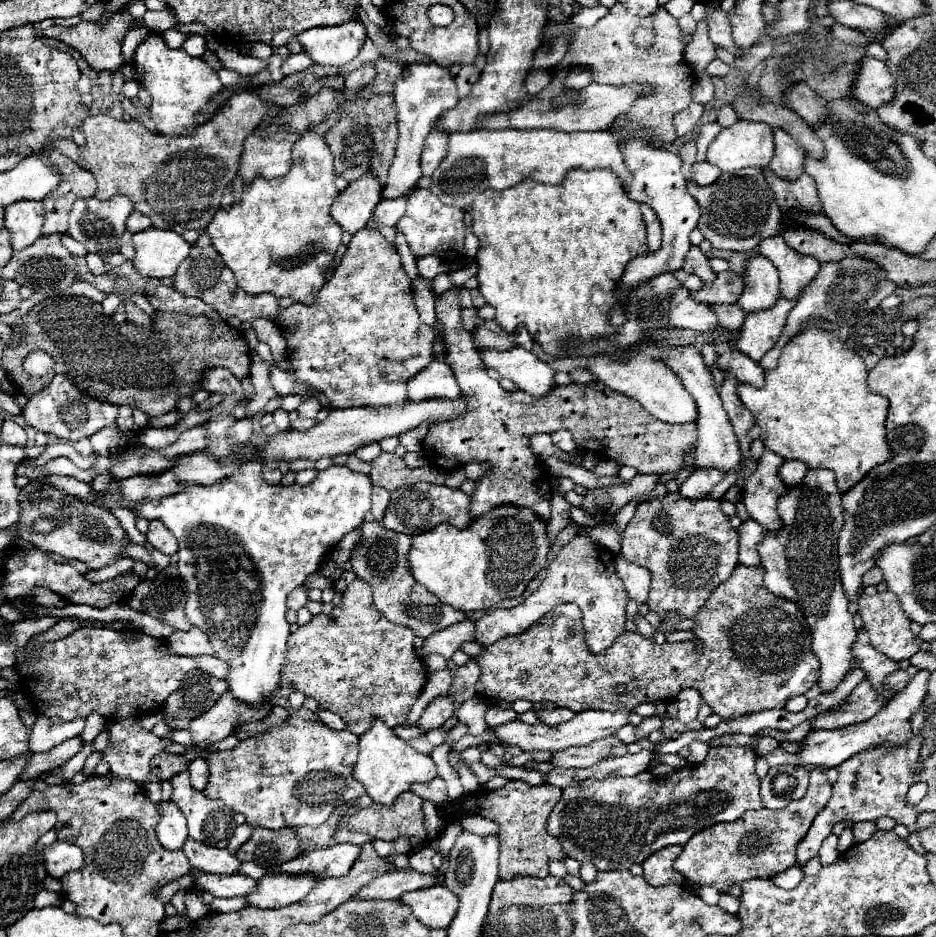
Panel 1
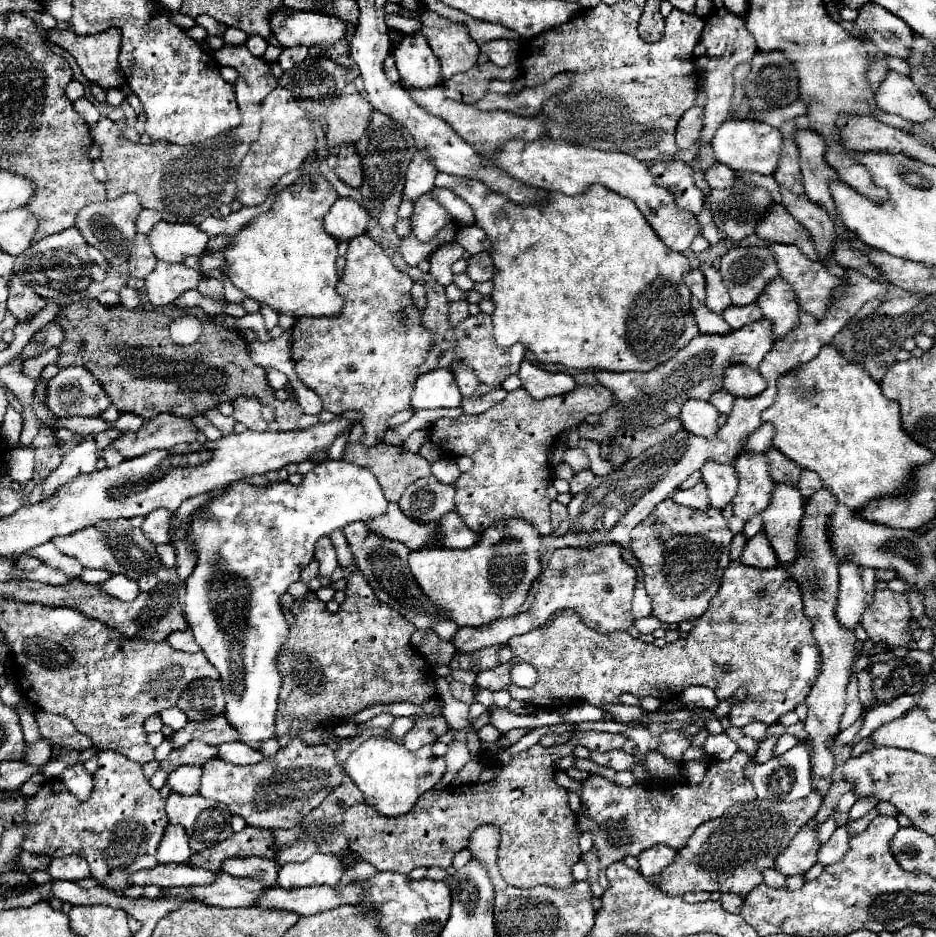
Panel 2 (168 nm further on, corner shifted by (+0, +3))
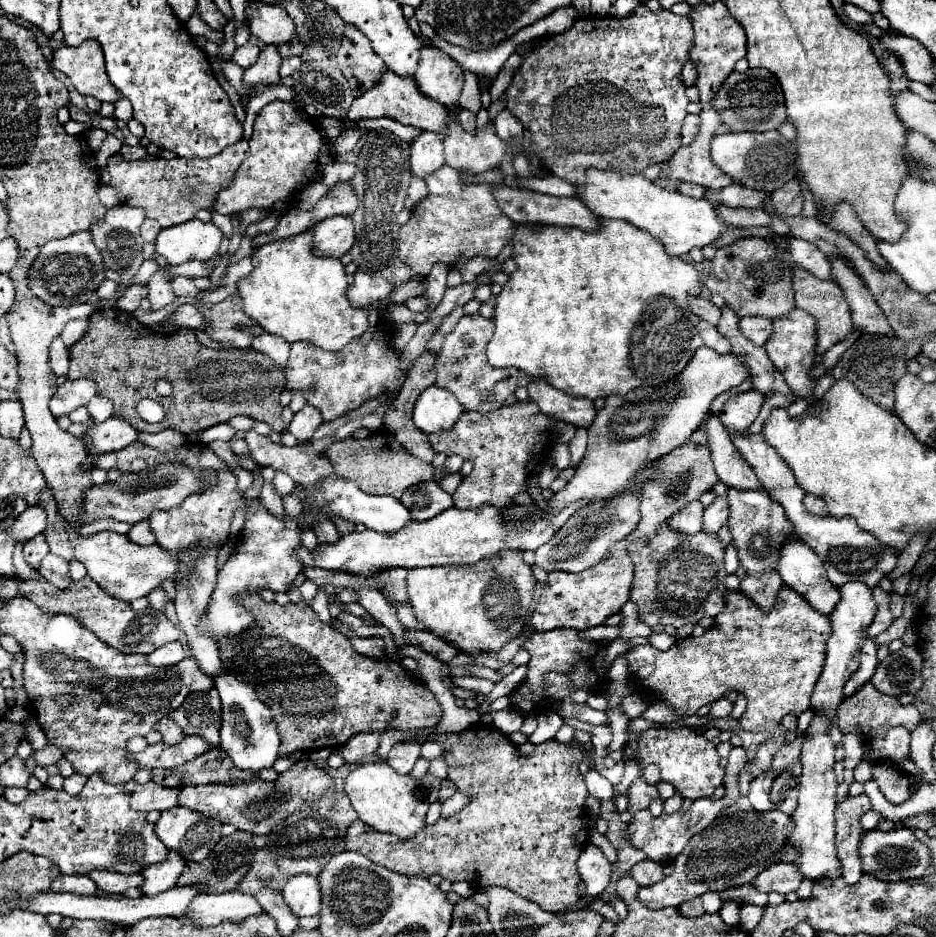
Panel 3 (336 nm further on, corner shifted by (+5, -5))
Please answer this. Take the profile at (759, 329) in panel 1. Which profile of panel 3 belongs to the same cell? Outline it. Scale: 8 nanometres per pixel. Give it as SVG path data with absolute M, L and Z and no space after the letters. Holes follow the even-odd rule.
M709 347L697 349L693 355L693 361L685 367L681 377L675 377L669 385L663 385L659 389L655 387L641 387L629 391L629 397L607 397L605 407L597 413L593 425L587 429L589 441L587 441L587 451L575 469L573 479L557 493L553 493L551 499L545 501L545 507L539 507L533 503L533 509L529 505L511 505L509 509L495 509L493 505L481 505L479 509L457 509L451 507L443 513L439 513L433 519L427 521L411 521L403 531L397 533L379 533L379 531L353 531L349 535L339 537L335 543L319 543L319 547L313 551L313 565L321 569L333 569L333 571L345 571L345 573L359 573L359 575L375 575L385 569L393 567L405 567L405 569L417 569L417 567L445 567L445 565L475 565L481 559L493 557L497 551L503 549L531 549L535 551L543 543L547 543L561 527L563 523L577 513L581 507L589 503L599 503L599 501L609 501L617 493L633 491L635 489L635 477L639 469L649 467L655 459L661 455L667 455L673 451L677 445L683 445L689 439L689 433L697 429L701 419L709 413L711 401L721 395L723 391L729 391L737 385L741 385L749 377L749 371L737 357L721 355ZM525 521L533 521L531 527L525 527Z

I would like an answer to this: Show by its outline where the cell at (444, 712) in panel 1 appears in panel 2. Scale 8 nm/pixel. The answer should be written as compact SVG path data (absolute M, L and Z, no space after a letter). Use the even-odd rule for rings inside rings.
M438 715L438 717L420 717L414 727L406 733L406 737L402 739L402 745L406 745L406 749L416 751L422 745L428 743L436 743L444 733L448 733L448 721Z

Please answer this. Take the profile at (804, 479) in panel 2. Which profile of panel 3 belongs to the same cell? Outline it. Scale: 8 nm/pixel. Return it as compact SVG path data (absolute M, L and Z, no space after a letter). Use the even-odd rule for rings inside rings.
M807 495L805 501L803 501L803 505L805 505L805 509L807 509L811 515L815 515L815 517L825 517L825 515L829 515L825 501L819 501L819 497L809 497L809 495Z

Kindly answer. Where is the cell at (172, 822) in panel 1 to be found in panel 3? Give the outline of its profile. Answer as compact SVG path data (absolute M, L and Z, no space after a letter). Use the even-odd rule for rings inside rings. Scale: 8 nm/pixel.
M169 853L169 861L157 863L157 865L149 865L141 875L143 875L143 883L139 885L143 895L157 895L163 893L171 887L175 887L177 877L181 875L185 867L185 861L181 857L177 857L177 853Z

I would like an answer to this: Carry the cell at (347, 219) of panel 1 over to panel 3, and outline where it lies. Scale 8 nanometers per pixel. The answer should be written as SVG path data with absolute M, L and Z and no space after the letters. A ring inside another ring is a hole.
M329 217L313 229L313 251L319 257L343 257L355 241L351 217Z

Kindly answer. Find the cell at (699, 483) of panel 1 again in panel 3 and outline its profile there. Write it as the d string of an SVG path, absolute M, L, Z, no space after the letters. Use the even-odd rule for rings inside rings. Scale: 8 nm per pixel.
M693 501L693 505L687 505L685 509L677 511L671 517L669 527L681 535L695 535L701 531L701 519L703 519L703 505L701 501Z

